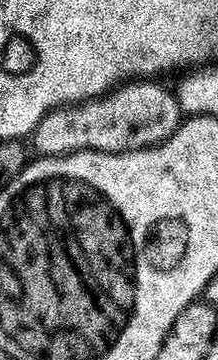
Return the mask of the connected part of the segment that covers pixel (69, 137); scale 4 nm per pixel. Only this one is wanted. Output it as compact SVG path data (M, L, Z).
M140 80L118 90L104 94L94 102L84 102L77 106L64 106L61 110L53 110L45 115L41 124L37 124L33 135L33 150L44 158L68 158L70 154L128 154L134 150L144 150L157 146L160 142L171 138L175 131L183 125L185 115L178 97L171 94L155 80Z

